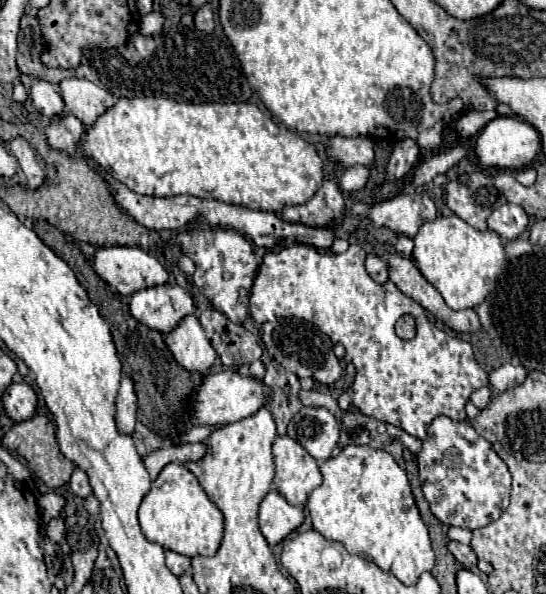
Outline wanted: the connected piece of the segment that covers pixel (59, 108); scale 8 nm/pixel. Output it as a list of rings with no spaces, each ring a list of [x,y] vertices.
[[[33,79],[27,95],[31,99],[31,105],[45,117],[57,117],[59,113],[65,111],[65,105],[57,87],[49,81]]]

